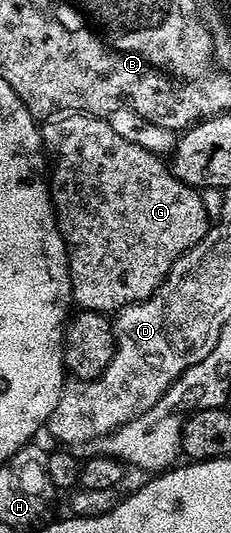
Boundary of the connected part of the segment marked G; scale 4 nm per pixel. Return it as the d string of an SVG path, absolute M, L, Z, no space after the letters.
M83 112L49 118L40 126L44 149L50 155L50 189L56 222L68 247L72 302L81 310L119 312L125 306L145 302L159 291L177 258L195 251L209 237L208 210L200 199L199 189L185 184L172 173L167 161L131 142L136 140L125 134L119 134L100 116Z

